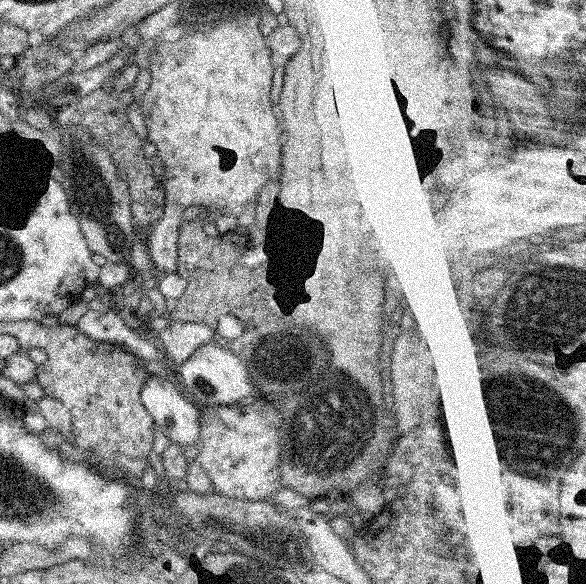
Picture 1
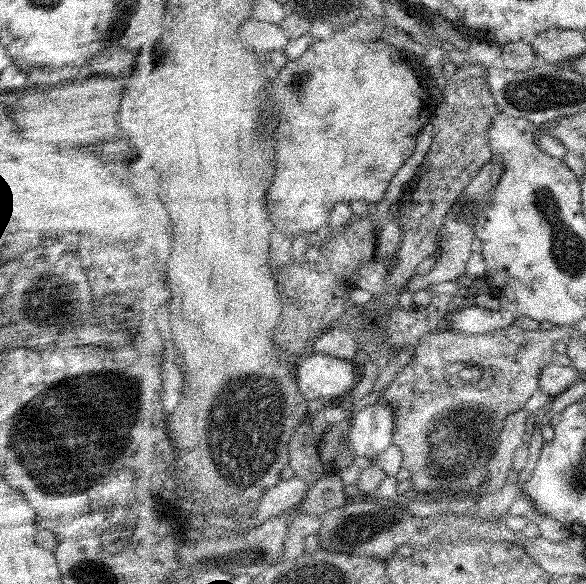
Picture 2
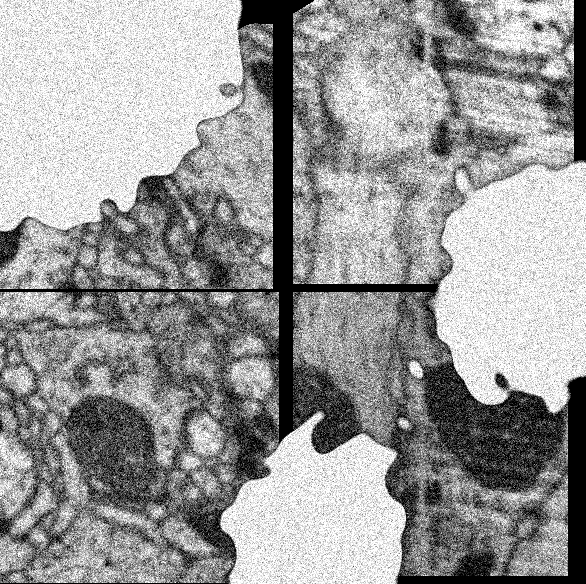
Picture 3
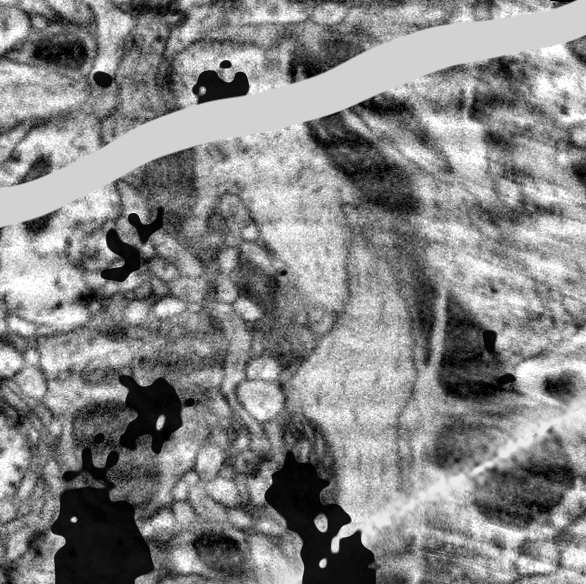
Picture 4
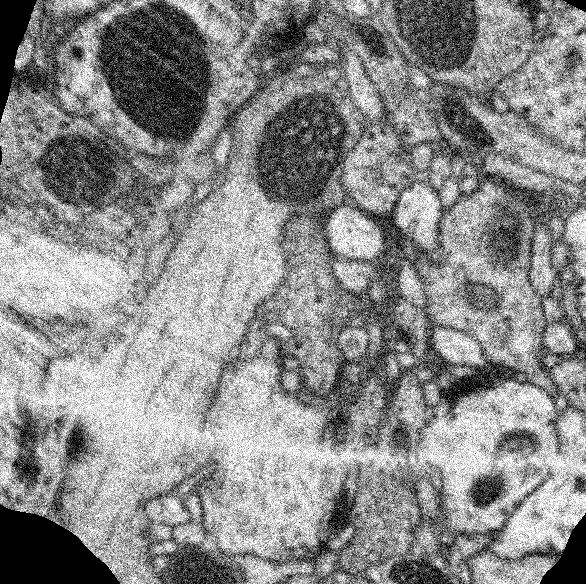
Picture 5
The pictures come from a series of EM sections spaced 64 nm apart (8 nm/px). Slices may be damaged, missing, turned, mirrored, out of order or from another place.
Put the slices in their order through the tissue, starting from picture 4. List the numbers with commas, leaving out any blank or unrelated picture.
4, 3, 2, 5, 1

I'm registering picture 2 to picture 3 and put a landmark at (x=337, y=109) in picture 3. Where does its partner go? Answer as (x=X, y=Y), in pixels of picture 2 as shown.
(x=235, y=117)

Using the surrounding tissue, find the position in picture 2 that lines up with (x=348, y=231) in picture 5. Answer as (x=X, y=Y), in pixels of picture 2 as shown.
(x=322, y=374)

